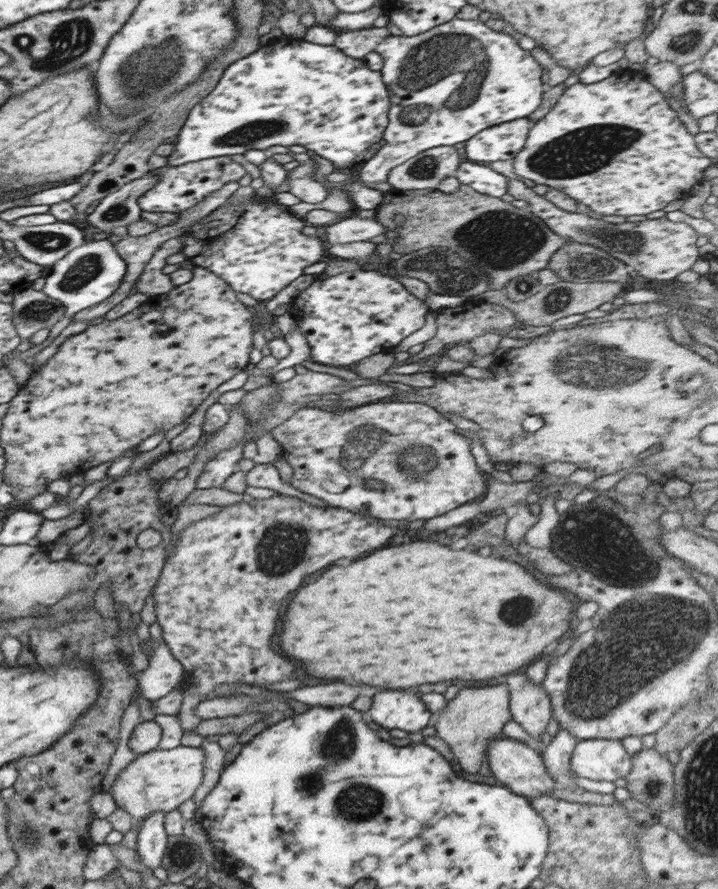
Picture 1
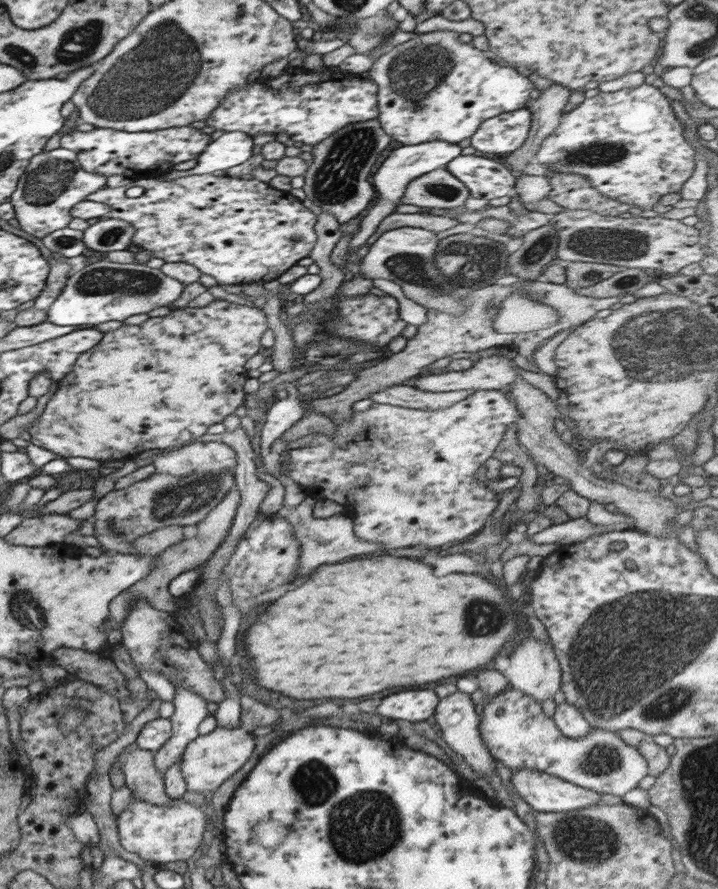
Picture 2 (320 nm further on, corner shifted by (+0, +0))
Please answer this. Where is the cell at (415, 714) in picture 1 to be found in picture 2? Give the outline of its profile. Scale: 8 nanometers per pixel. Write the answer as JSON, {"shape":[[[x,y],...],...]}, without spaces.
{"shape":[[[408,690],[386,696],[378,706],[378,714],[414,724],[434,715],[436,704],[438,696],[432,690]]]}

